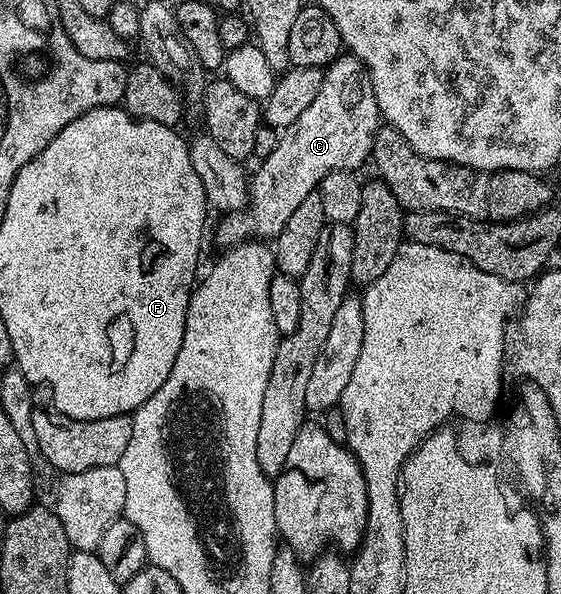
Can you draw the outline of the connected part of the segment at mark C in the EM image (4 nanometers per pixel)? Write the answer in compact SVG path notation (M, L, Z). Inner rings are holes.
M345 53L335 62L324 68L323 85L319 85L319 93L315 93L315 101L295 117L290 127L280 132L275 149L266 159L256 165L257 172L252 172L249 179L249 201L240 211L231 211L220 216L221 224L217 227L218 248L228 249L237 243L246 241L272 240L287 225L291 213L306 197L316 192L318 185L332 171L351 171L360 168L360 163L370 158L373 153L373 142L377 136L377 129L382 122L381 110L375 101L375 89L369 80L367 69L355 58Z

